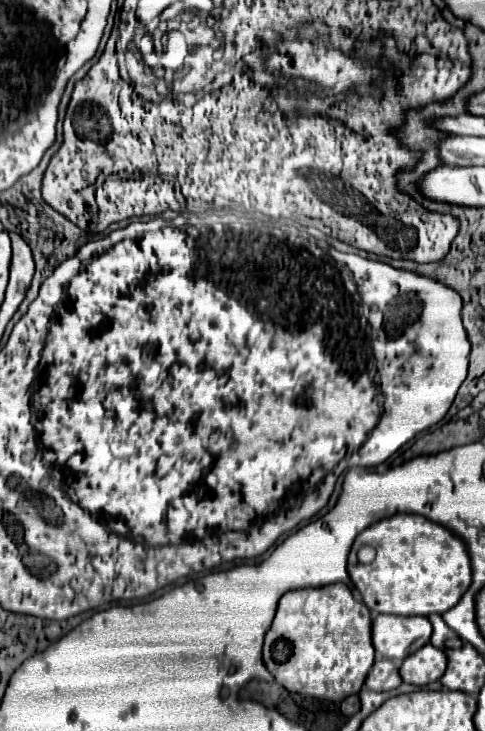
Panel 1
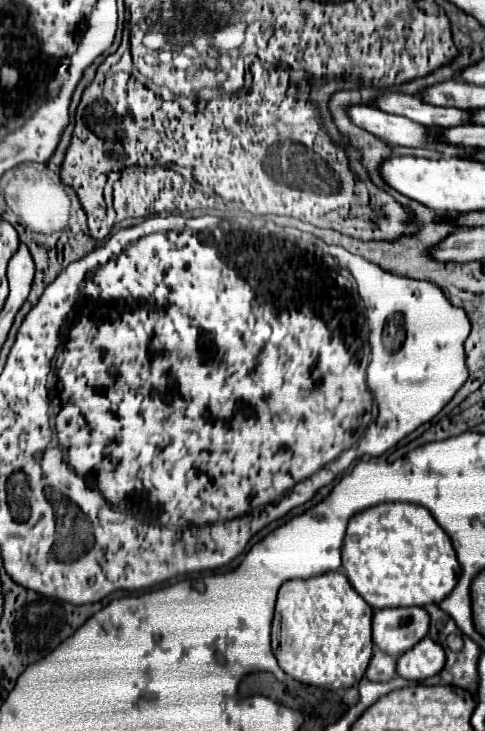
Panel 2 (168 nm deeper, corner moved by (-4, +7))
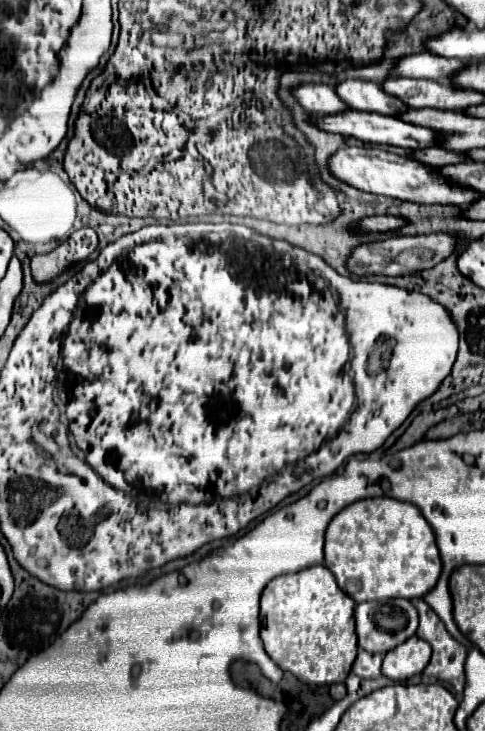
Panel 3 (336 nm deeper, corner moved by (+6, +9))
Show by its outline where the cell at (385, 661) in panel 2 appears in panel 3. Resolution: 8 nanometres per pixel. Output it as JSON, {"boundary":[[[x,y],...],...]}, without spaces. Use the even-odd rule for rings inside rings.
{"boundary":[[[358,651],[358,657],[352,665],[352,673],[364,679],[380,677],[380,665],[382,665],[384,655],[382,653],[368,653],[368,651]]]}

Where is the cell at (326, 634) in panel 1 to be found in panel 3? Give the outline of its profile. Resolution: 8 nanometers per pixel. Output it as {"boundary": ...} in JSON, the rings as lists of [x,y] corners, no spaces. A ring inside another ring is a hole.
{"boundary":[[[312,565],[298,573],[280,575],[272,579],[262,591],[260,601],[260,617],[262,629],[260,637],[264,641],[266,653],[276,661],[276,665],[284,671],[296,675],[302,683],[308,685],[332,685],[344,683],[358,651],[358,637],[354,625],[354,601],[336,585],[336,579],[328,571],[326,565]]]}

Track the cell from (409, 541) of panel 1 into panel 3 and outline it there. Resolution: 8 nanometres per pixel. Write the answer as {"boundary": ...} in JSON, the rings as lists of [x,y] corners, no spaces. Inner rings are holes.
{"boundary":[[[388,497],[362,499],[344,507],[326,529],[324,565],[356,603],[390,597],[424,597],[440,579],[442,561],[434,531],[412,503]]]}

